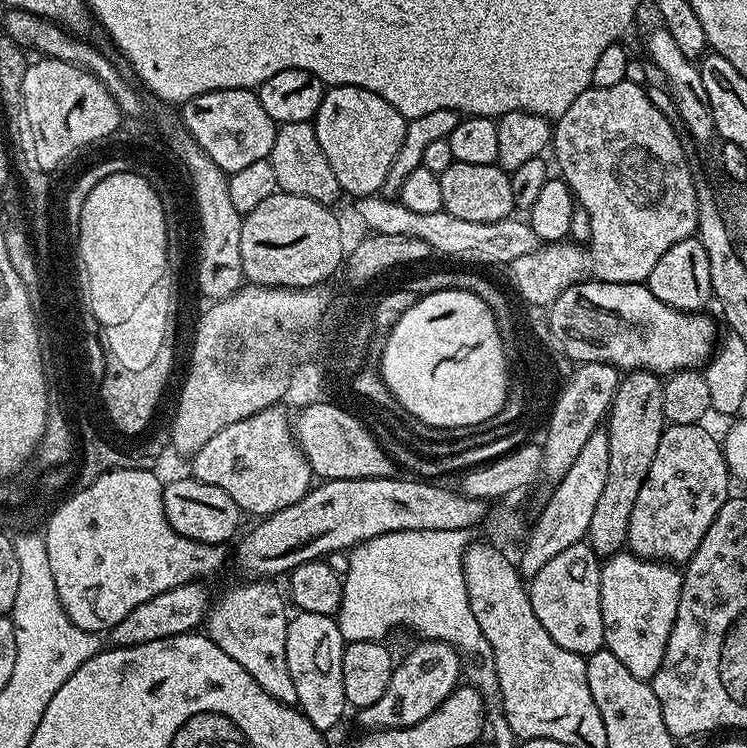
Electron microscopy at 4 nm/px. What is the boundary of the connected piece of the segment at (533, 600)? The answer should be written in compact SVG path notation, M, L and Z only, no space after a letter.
M581 542L562 550L555 558L550 558L536 576L531 577L527 585L530 606L534 606L534 614L538 614L538 622L546 626L546 634L562 646L562 650L570 650L582 657L590 657L604 648L604 627L602 626L602 606L600 605L600 565L601 557L596 555L592 545Z

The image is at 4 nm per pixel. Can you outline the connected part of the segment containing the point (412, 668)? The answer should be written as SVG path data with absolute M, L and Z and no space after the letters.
M427 638L419 641L404 656L404 661L392 669L390 686L386 686L382 698L374 706L359 709L361 729L379 730L382 728L409 728L422 718L434 714L438 706L449 696L462 680L462 657L455 648L441 640Z

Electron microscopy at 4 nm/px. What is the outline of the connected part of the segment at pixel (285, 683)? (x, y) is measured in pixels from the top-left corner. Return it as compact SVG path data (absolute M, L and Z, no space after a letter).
M252 578L248 584L236 584L229 592L224 592L220 596L220 601L213 603L209 607L206 617L206 634L218 646L218 650L226 650L266 694L278 698L278 702L283 704L298 705L298 694L294 691L294 682L290 678L290 666L286 666L286 630L290 619L289 605L286 603L286 596L283 591L275 588L275 583L264 578Z

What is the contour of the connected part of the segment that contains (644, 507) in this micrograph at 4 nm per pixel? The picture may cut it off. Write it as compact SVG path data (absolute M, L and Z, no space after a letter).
M703 423L668 424L658 442L654 462L650 462L646 482L642 482L642 490L638 490L638 502L634 502L634 511L630 513L626 548L643 560L657 560L673 566L687 565L698 550L702 538L706 538L706 530L710 530L718 510L722 510L724 503L730 499L730 473L724 461L724 449L721 441L717 437L715 440L704 427Z

